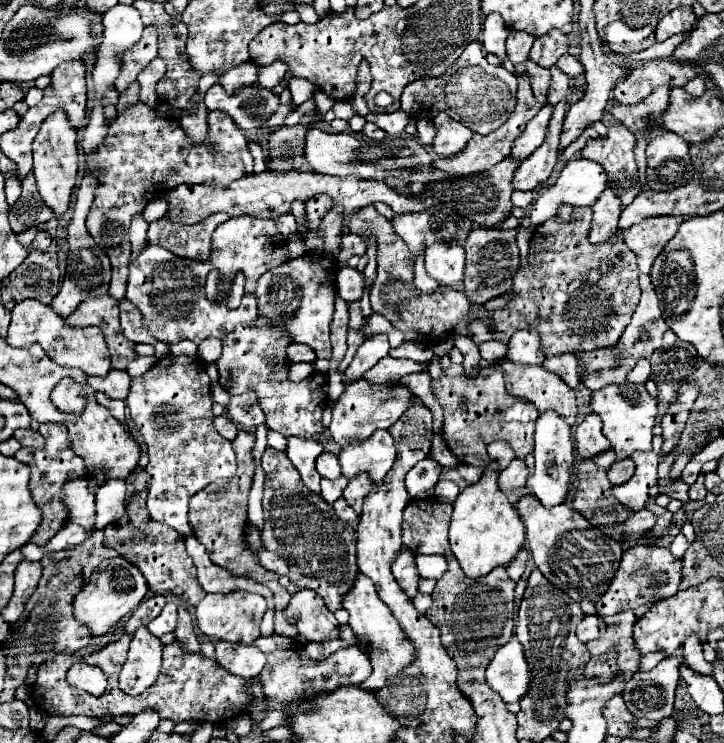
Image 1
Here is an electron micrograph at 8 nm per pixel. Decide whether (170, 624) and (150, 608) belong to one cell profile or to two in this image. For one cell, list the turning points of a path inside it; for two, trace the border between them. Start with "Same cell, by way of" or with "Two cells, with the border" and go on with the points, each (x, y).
Two cells, with the border (147, 626), (154, 618), (158, 617), (158, 614), (164, 609), (165, 603), (169, 598)

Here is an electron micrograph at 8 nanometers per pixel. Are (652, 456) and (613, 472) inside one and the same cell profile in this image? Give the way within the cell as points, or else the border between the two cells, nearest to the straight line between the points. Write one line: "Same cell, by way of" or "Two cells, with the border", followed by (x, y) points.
Two cells, with the border (613, 485), (625, 484), (634, 475), (635, 463), (631, 458)

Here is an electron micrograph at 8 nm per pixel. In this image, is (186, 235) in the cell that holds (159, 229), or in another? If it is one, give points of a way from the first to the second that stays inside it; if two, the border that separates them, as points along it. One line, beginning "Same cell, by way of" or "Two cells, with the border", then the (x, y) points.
Same cell, by way of (173, 229)

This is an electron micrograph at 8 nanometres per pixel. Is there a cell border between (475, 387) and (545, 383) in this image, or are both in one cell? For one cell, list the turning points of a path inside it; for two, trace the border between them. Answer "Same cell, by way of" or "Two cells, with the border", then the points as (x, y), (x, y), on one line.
Two cells, with the border (501, 362), (505, 374), (506, 390), (515, 397), (535, 404), (539, 413)

